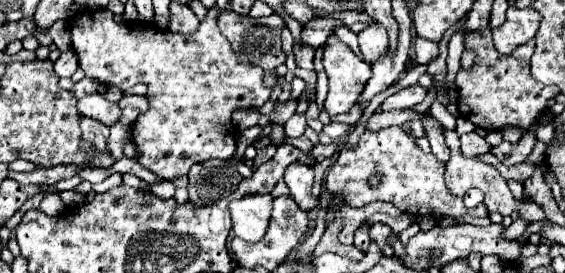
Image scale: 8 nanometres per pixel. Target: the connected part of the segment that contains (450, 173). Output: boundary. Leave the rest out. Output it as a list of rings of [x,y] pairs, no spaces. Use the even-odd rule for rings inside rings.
[[[446,129],[444,133],[446,133],[446,143],[448,143],[450,151],[452,151],[452,155],[450,155],[448,163],[446,163],[446,185],[448,185],[448,189],[450,189],[454,195],[462,197],[470,187],[476,187],[476,189],[480,189],[480,191],[484,193],[484,203],[486,203],[486,207],[488,207],[490,213],[500,213],[502,217],[506,217],[506,215],[510,215],[512,211],[520,211],[520,217],[526,221],[530,221],[530,223],[532,223],[532,221],[544,221],[544,219],[546,219],[542,207],[538,207],[536,203],[516,201],[516,199],[512,197],[510,189],[508,189],[506,179],[502,179],[500,173],[498,173],[492,165],[486,165],[486,163],[482,163],[478,158],[464,157],[464,155],[460,153],[460,139],[458,139],[456,131]]]

